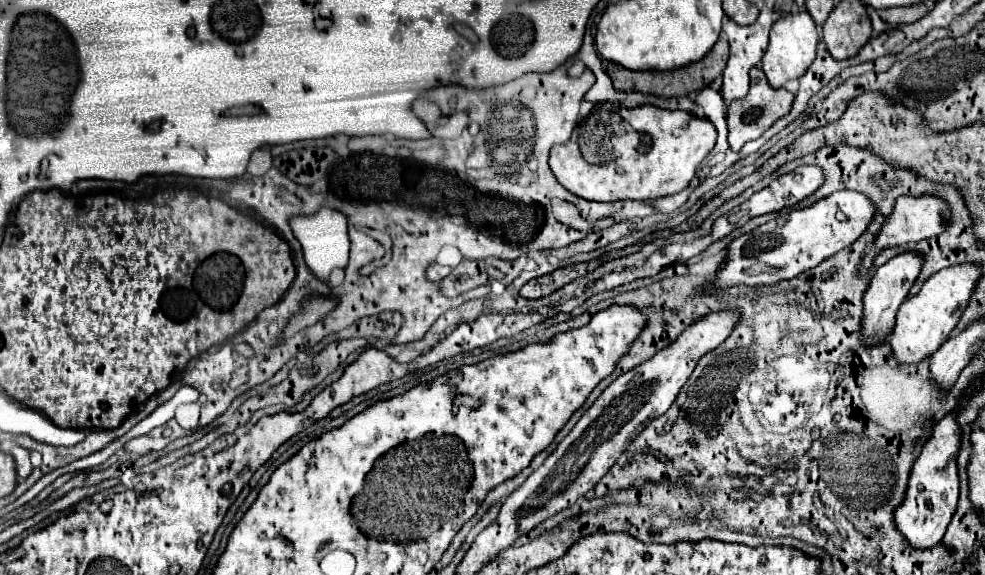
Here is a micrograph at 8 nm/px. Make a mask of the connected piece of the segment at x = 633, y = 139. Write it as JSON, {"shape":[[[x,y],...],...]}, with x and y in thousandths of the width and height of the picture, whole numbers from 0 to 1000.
{"shape":[[[604,183],[602,190],[584,224],[580,242],[574,252],[561,252],[559,259],[559,297],[565,315],[580,336],[598,346],[598,350],[628,350],[628,346],[649,346],[659,350],[673,339],[683,339],[693,332],[702,311],[710,283],[724,263],[728,224],[720,207],[706,203],[697,193],[677,193],[665,183],[649,183],[643,190],[624,193],[624,186]]]}

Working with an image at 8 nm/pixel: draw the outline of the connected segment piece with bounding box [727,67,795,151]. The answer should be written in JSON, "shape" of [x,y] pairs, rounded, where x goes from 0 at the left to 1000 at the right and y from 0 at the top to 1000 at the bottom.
{"shape":[[[764,117],[760,123],[762,130],[762,155],[758,169],[746,172],[740,190],[738,190],[738,217],[740,217],[740,252],[744,263],[750,263],[758,245],[764,245],[773,238],[789,207],[799,200],[803,193],[807,165],[801,162],[799,155],[785,155],[777,134],[777,127],[771,117]]]}

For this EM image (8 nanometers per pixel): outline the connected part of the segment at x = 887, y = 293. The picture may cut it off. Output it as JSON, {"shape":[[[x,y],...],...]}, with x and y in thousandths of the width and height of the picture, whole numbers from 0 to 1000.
{"shape":[[[915,440],[911,447],[907,447],[905,454],[901,454],[898,461],[894,461],[882,496],[880,496],[880,506],[876,510],[876,555],[874,555],[874,583],[876,583],[876,600],[878,603],[886,603],[886,600],[892,600],[896,597],[907,569],[909,569],[909,544],[913,537],[913,530],[919,523],[927,489],[931,485],[933,471],[935,471],[935,443],[931,440]]]}

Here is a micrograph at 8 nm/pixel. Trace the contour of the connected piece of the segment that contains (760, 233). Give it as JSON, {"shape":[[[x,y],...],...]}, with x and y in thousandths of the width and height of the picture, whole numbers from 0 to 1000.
{"shape":[[[850,332],[823,360],[793,370],[789,381],[779,384],[777,391],[742,419],[730,471],[720,492],[710,499],[710,510],[718,513],[726,503],[732,506],[746,496],[787,496],[791,489],[805,485],[864,426],[880,398],[886,367],[888,360],[874,336]]]}

